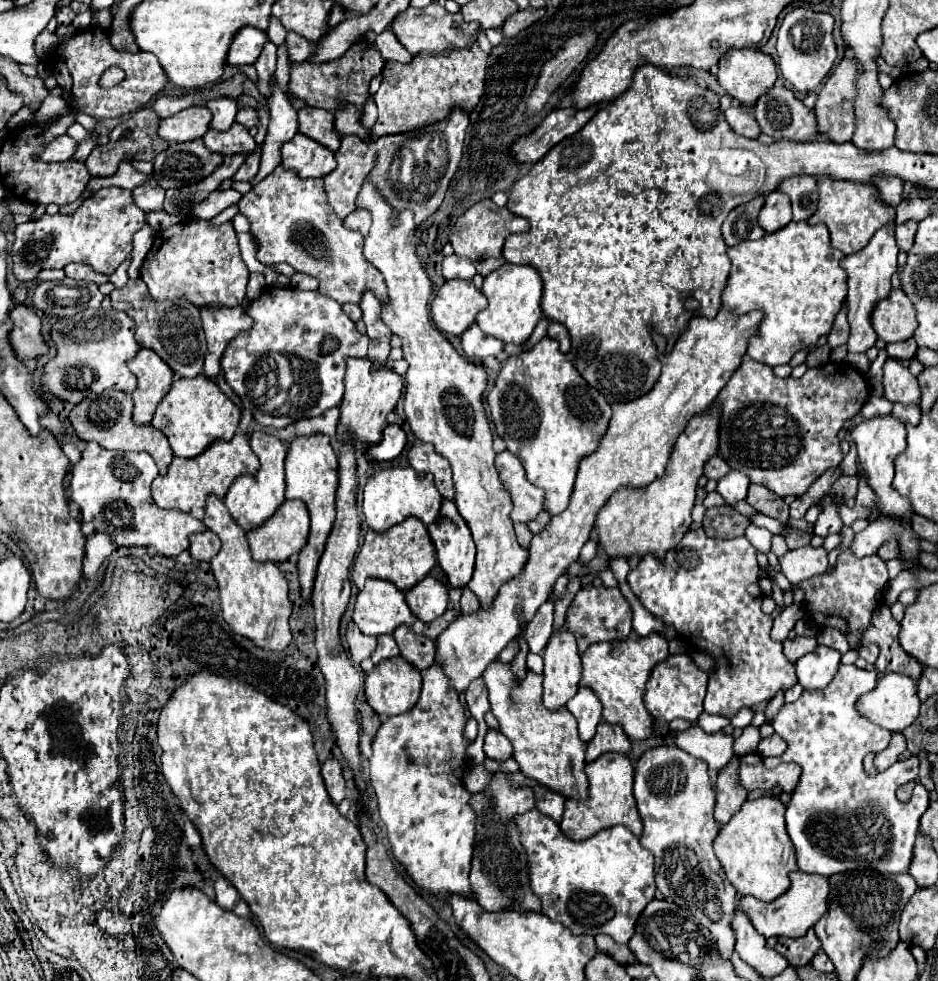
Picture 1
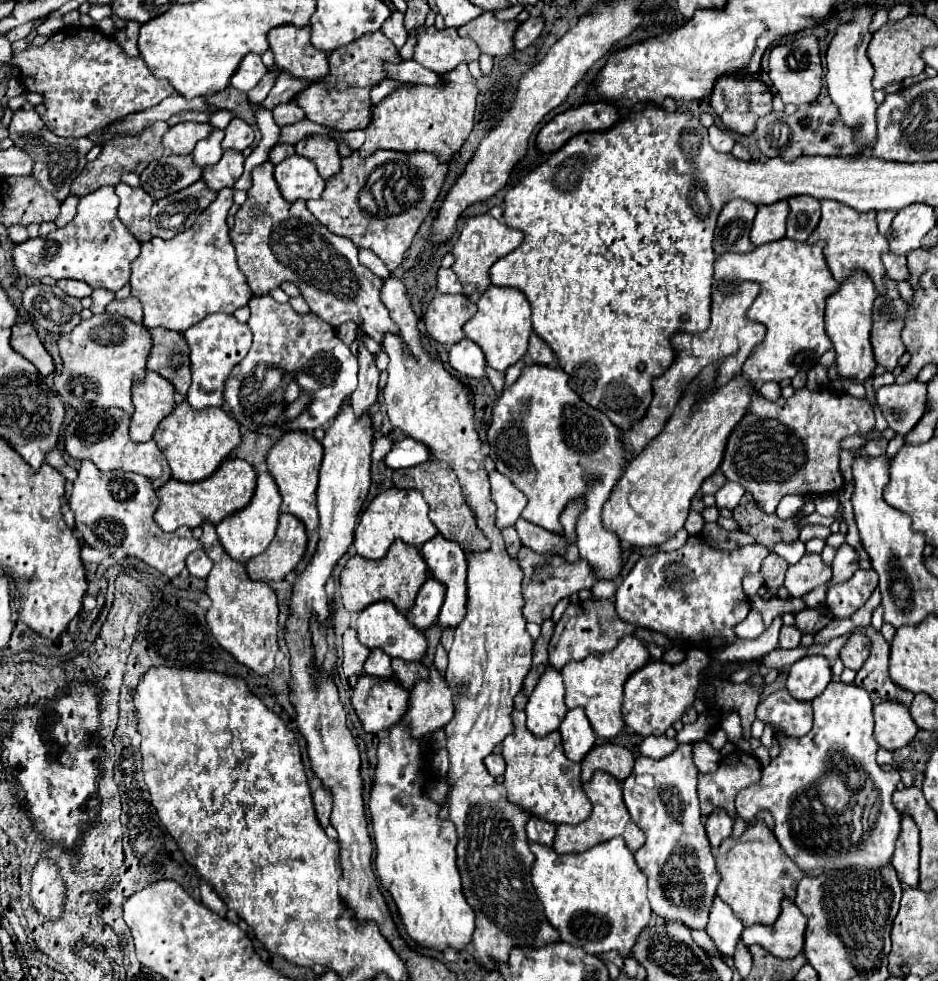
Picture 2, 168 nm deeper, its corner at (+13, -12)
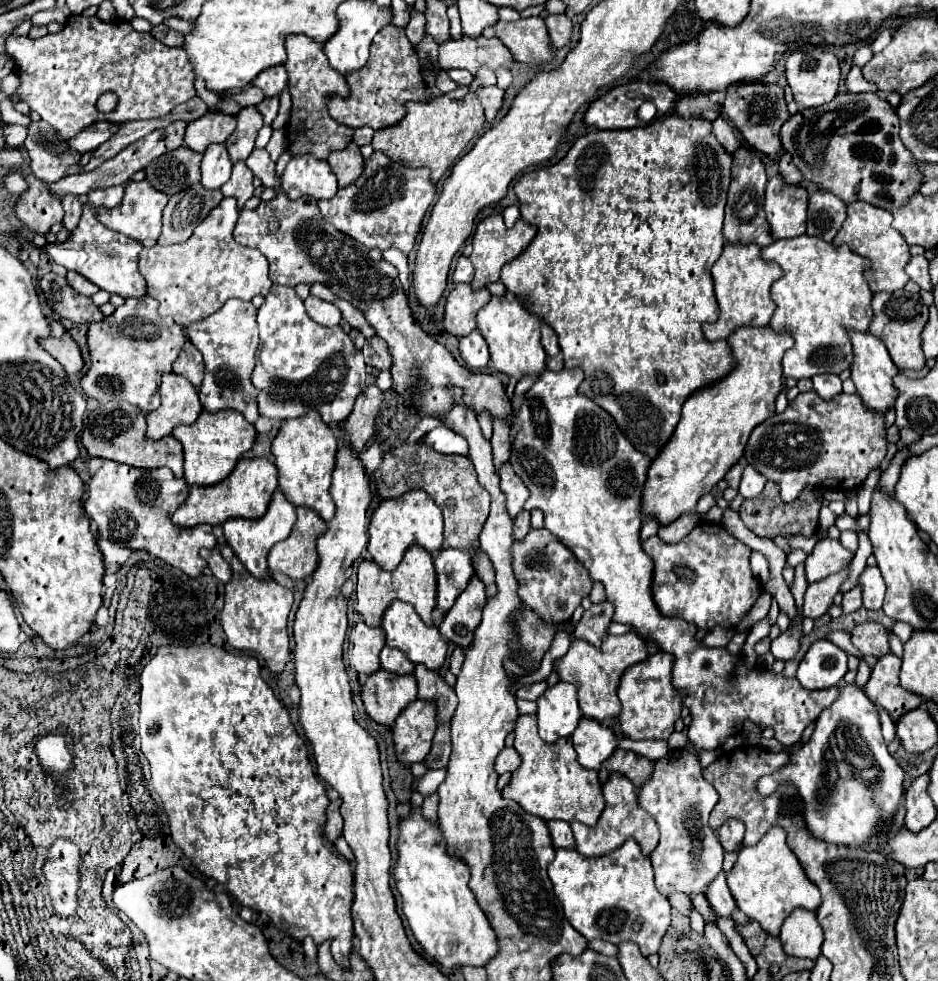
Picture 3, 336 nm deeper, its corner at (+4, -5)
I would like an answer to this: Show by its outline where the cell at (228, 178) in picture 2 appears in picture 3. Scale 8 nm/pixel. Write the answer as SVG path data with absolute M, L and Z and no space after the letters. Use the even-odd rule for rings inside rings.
M237 162L237 164L233 166L233 176L231 176L231 180L221 188L221 192L223 192L225 198L229 198L229 196L235 198L239 210L245 206L245 202L247 202L247 200L253 196L253 192L255 192L253 174L251 174L251 170L247 170L245 162Z

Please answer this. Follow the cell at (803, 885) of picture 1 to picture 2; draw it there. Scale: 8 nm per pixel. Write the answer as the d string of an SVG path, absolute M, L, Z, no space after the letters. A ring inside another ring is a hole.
M790 899L782 901L782 913L772 925L750 925L742 931L746 947L760 945L778 959L796 957L804 947L806 915Z

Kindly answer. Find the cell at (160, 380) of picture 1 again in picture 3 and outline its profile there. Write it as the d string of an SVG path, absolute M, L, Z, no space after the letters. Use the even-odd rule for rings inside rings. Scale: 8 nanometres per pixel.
M165 374L159 386L161 406L147 416L147 436L161 440L169 436L175 426L191 424L203 412L199 394L191 382L177 374Z

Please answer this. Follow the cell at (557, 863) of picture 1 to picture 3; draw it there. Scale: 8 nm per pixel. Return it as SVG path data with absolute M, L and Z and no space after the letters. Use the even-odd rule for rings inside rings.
M633 838L601 858L585 858L577 850L557 850L549 866L549 878L555 896L563 904L565 918L587 940L601 938L613 944L631 940L639 944L643 956L659 950L671 926L671 904L657 892L651 860L643 856Z

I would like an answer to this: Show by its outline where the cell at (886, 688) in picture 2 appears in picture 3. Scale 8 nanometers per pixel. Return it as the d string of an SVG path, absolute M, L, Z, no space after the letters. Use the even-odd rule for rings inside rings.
M887 654L877 660L871 678L865 686L865 694L881 708L889 712L893 722L897 722L905 712L921 706L921 698L901 688L899 684L901 660L893 654Z

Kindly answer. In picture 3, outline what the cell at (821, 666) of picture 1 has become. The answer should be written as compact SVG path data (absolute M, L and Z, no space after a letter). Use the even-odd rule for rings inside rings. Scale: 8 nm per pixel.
M829 640L811 644L797 668L797 680L807 690L823 690L837 686L847 674L847 654Z

